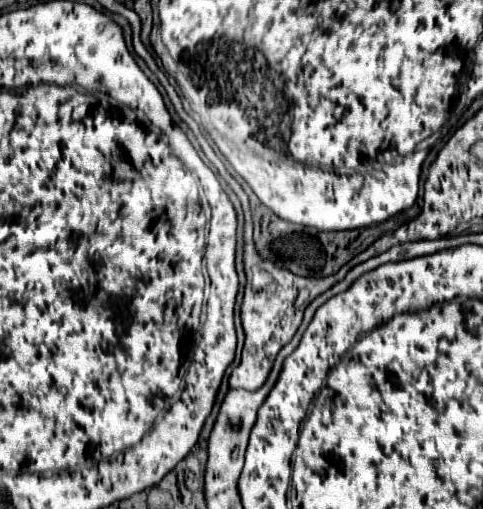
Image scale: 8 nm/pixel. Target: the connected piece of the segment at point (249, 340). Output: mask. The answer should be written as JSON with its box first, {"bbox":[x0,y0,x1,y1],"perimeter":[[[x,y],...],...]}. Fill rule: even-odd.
{"bbox":[228,235,324,389],"perimeter":[[[248,235],[244,239],[246,287],[244,287],[242,307],[240,307],[240,319],[242,319],[242,329],[244,329],[244,351],[242,351],[240,365],[236,369],[232,369],[232,373],[230,373],[228,383],[232,387],[256,389],[266,381],[268,371],[272,369],[272,359],[276,359],[276,353],[280,351],[280,347],[284,347],[284,343],[288,343],[292,339],[292,335],[296,333],[296,329],[302,321],[304,307],[308,307],[308,303],[320,291],[324,291],[324,289],[320,289],[320,283],[316,283],[312,279],[304,279],[304,277],[296,277],[296,275],[276,275],[276,271],[272,271],[272,267],[276,267],[276,265],[258,257],[258,253],[254,249],[254,241]]]}

